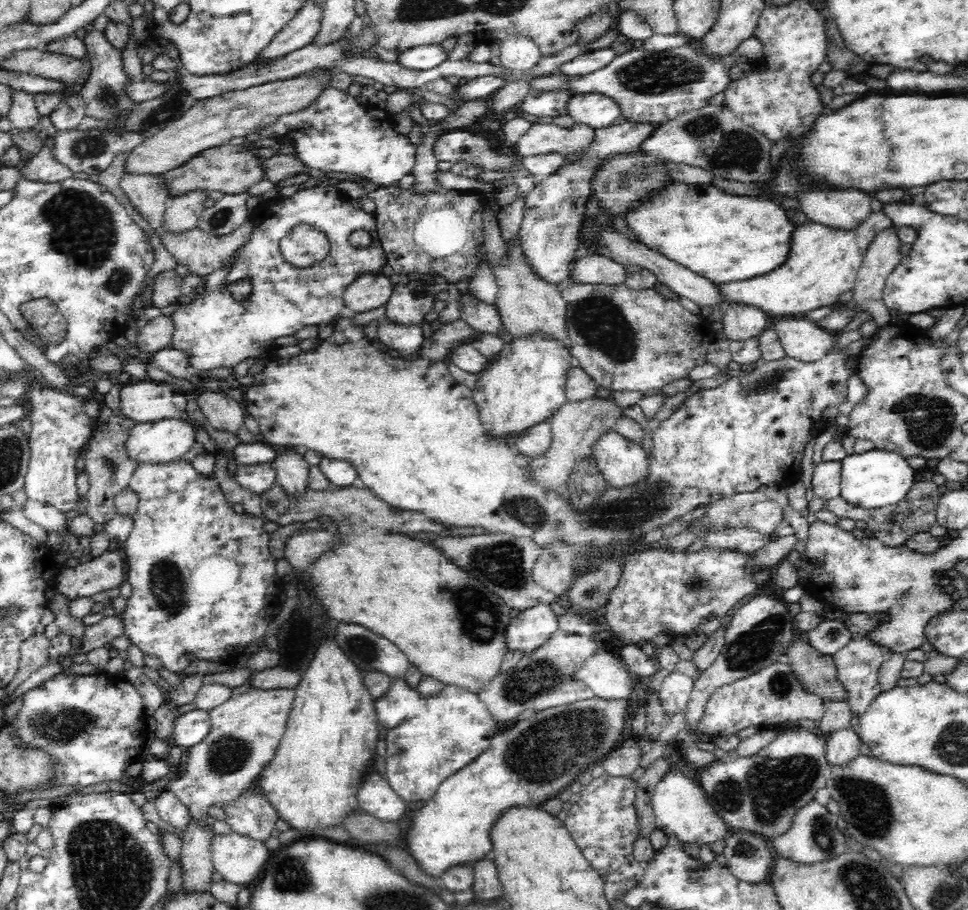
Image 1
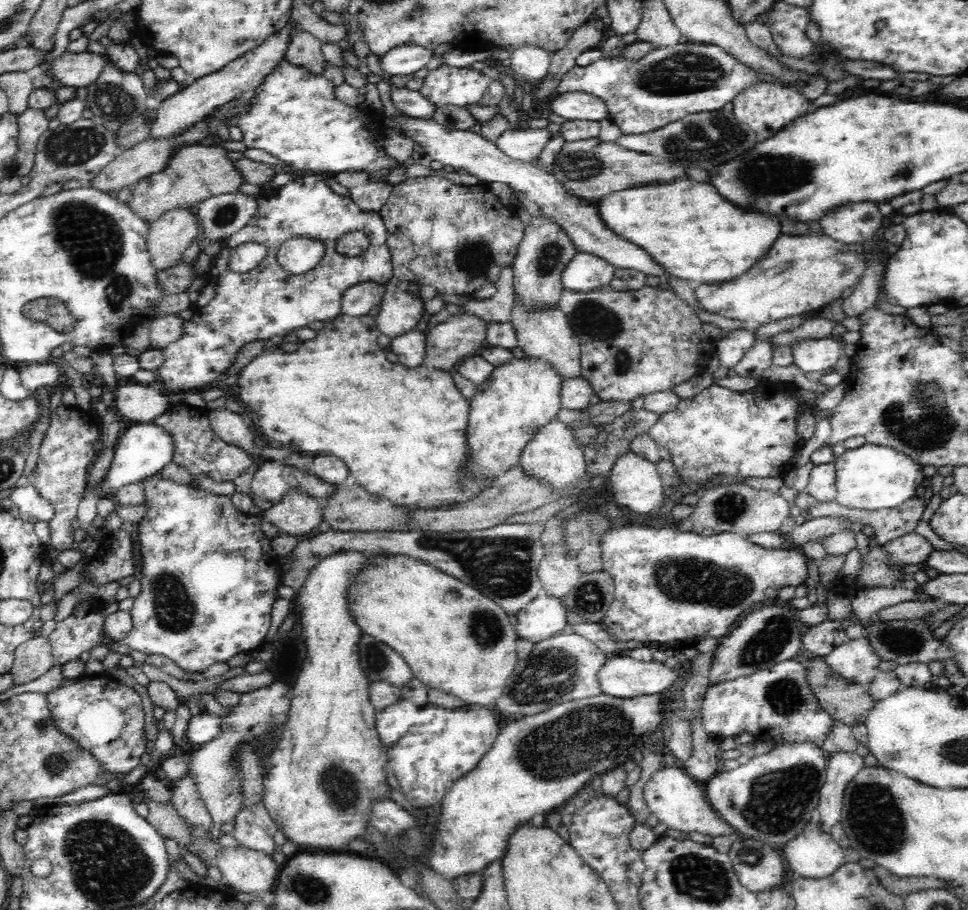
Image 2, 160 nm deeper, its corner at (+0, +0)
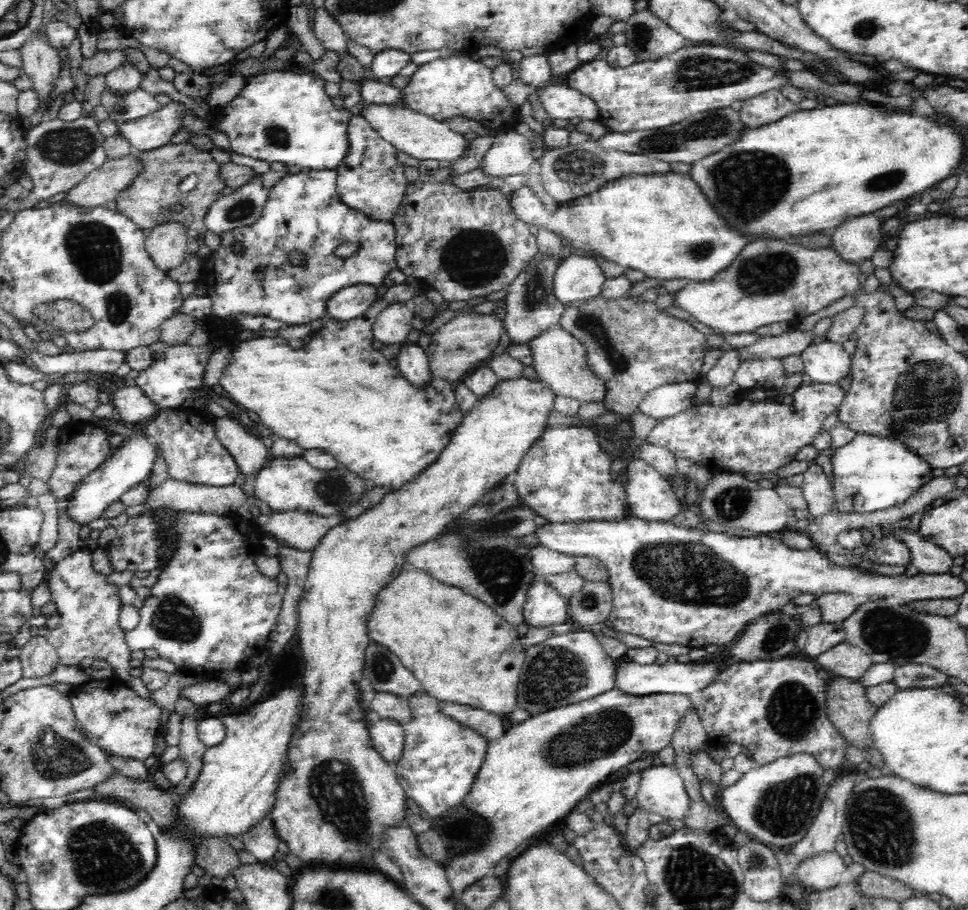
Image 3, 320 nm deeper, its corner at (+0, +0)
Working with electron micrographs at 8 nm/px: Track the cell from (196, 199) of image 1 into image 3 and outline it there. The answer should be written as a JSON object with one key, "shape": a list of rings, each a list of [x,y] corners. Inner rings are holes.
{"shape":[[[162,222],[145,231],[146,252],[160,270],[172,270],[184,262],[190,234],[181,222]]]}

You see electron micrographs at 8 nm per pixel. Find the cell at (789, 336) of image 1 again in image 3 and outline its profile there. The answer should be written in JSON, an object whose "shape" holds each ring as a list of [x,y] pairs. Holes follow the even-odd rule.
{"shape":[[[834,341],[811,344],[799,355],[803,358],[804,373],[813,383],[838,385],[851,373],[852,356]]]}

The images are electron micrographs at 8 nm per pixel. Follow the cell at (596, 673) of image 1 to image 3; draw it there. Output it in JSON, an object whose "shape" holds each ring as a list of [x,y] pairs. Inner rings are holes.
{"shape":[[[622,659],[615,666],[613,688],[627,695],[648,696],[657,694],[688,695],[692,692],[700,692],[710,684],[711,680],[724,668],[720,664],[708,662],[704,664],[682,664],[681,662],[666,662],[664,664],[638,664],[630,660]]]}

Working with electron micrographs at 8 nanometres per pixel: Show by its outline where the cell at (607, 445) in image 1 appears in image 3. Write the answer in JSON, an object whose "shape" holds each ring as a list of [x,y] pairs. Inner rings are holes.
{"shape":[[[632,458],[627,466],[624,495],[631,516],[642,520],[668,522],[687,504],[680,503],[666,476],[644,459]]]}

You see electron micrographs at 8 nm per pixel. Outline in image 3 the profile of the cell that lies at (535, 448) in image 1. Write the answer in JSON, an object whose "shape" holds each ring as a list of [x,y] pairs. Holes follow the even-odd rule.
{"shape":[[[547,426],[545,432],[534,442],[534,444],[529,448],[528,452],[524,455],[524,458],[519,464],[518,470],[515,472],[515,482],[516,493],[520,497],[520,501],[524,503],[524,506],[532,509],[538,516],[541,516],[548,523],[562,523],[562,522],[578,522],[578,521],[590,521],[590,520],[600,520],[600,521],[620,521],[626,520],[631,516],[630,507],[626,500],[626,495],[624,495],[624,485],[622,482],[617,482],[615,477],[612,476],[612,461],[614,456],[610,455],[606,450],[602,449],[602,446],[596,440],[596,432],[590,428],[578,428],[565,427],[565,426]]]}

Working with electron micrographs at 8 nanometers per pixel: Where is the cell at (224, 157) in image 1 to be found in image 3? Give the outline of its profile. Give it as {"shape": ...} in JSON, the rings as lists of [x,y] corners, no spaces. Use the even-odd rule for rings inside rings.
{"shape":[[[188,141],[179,144],[170,143],[160,148],[134,152],[139,158],[145,160],[144,170],[125,188],[120,195],[116,196],[117,211],[128,216],[134,224],[143,231],[152,230],[154,226],[162,222],[181,222],[192,234],[203,235],[207,230],[204,216],[214,200],[218,200],[221,191],[225,188],[225,181],[220,175],[221,164],[214,161],[210,150],[206,151],[194,147]],[[197,174],[197,185],[189,192],[182,192],[178,184],[190,176]],[[174,203],[182,203],[182,212],[167,212],[166,207]]]}

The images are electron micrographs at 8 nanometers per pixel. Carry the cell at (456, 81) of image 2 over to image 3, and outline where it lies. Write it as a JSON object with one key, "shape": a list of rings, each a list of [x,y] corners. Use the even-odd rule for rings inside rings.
{"shape":[[[462,53],[427,62],[419,65],[410,76],[408,84],[401,88],[401,105],[438,121],[451,116],[466,116],[496,133],[515,130],[521,122],[518,108],[507,102],[504,91],[496,87],[492,74],[493,70],[486,67],[481,60],[462,56]]]}

